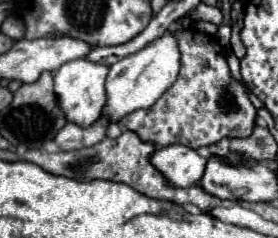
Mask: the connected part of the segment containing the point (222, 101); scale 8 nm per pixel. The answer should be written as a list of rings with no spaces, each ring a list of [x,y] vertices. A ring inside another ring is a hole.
[[[176,29],[174,31],[178,49],[180,49],[180,73],[176,83],[148,109],[136,109],[128,117],[124,117],[124,125],[132,131],[136,131],[144,141],[152,139],[152,143],[160,143],[162,147],[166,145],[186,145],[186,147],[208,147],[218,143],[220,139],[228,137],[248,137],[252,133],[252,127],[256,125],[256,107],[248,99],[248,91],[242,83],[234,81],[230,77],[230,69],[226,63],[226,55],[218,41],[198,29]]]

